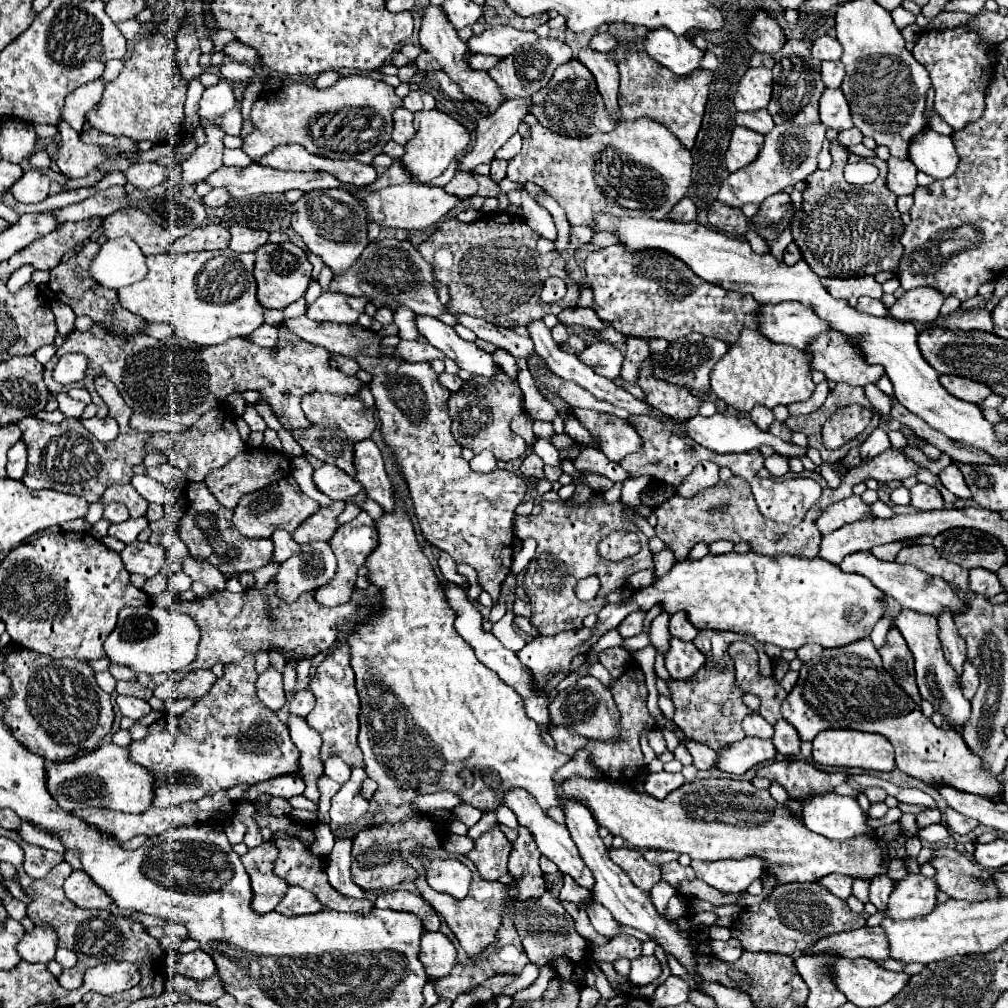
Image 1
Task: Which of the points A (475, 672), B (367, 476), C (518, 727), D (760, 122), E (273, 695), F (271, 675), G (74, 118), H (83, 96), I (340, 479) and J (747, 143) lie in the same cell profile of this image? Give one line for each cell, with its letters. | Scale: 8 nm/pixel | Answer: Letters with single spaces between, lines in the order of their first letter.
A C
B
D
E F
G H
I
J

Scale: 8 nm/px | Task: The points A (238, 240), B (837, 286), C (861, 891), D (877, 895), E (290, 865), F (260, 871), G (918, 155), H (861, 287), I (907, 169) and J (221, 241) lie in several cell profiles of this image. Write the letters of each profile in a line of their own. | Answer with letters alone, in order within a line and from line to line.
A
B H
C
D
E
F
G
I
J

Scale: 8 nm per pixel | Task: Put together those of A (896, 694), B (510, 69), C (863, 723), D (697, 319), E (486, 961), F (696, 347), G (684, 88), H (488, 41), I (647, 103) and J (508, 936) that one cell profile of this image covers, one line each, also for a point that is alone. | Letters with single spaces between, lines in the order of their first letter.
A C
B
D
E J
F
G I
H

